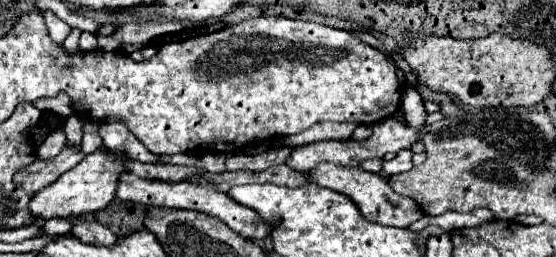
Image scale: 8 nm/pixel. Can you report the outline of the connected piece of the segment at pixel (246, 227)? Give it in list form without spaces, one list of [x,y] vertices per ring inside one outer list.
[[[123,173],[119,177],[119,187],[117,187],[117,199],[121,201],[133,201],[141,205],[157,205],[157,207],[173,207],[173,209],[193,209],[193,211],[203,211],[207,215],[213,215],[221,221],[225,221],[233,231],[247,239],[265,239],[271,233],[271,227],[259,219],[259,215],[251,207],[243,207],[241,203],[235,203],[229,199],[227,193],[215,191],[211,185],[199,185],[193,181],[181,181],[181,183],[171,183],[171,181],[161,181],[161,179],[143,179],[133,173]]]

